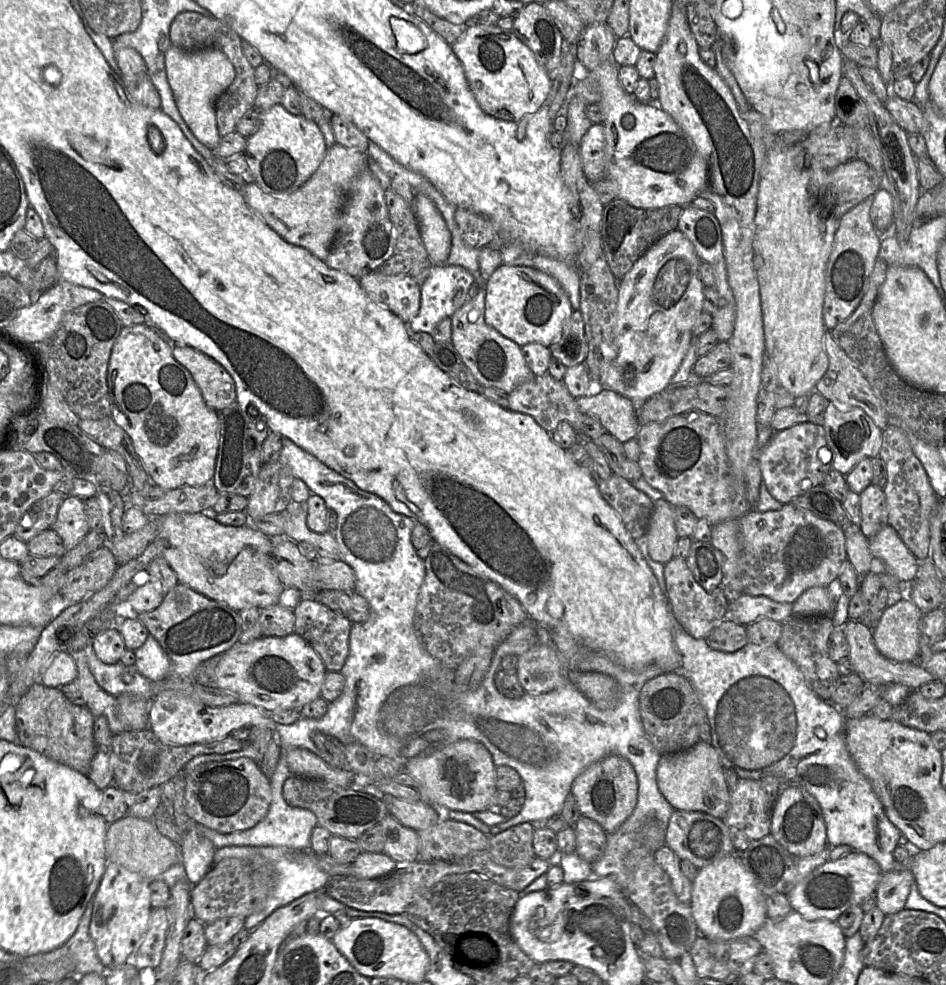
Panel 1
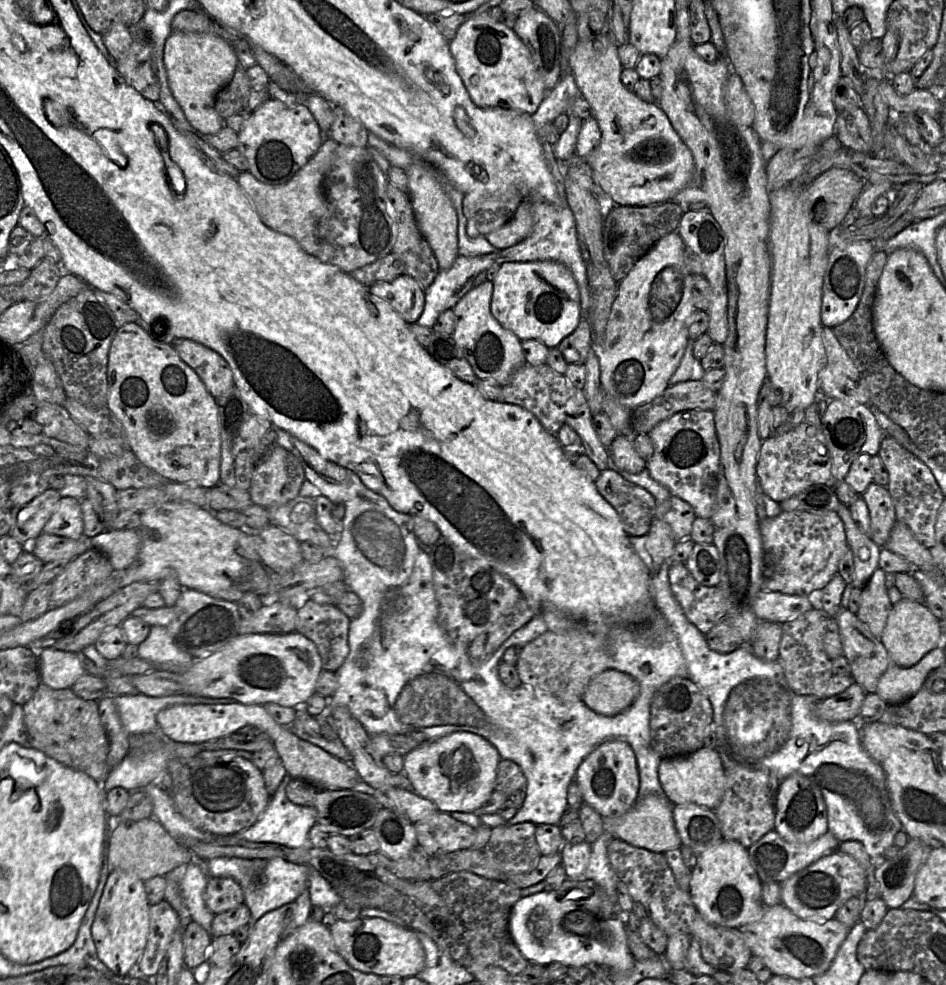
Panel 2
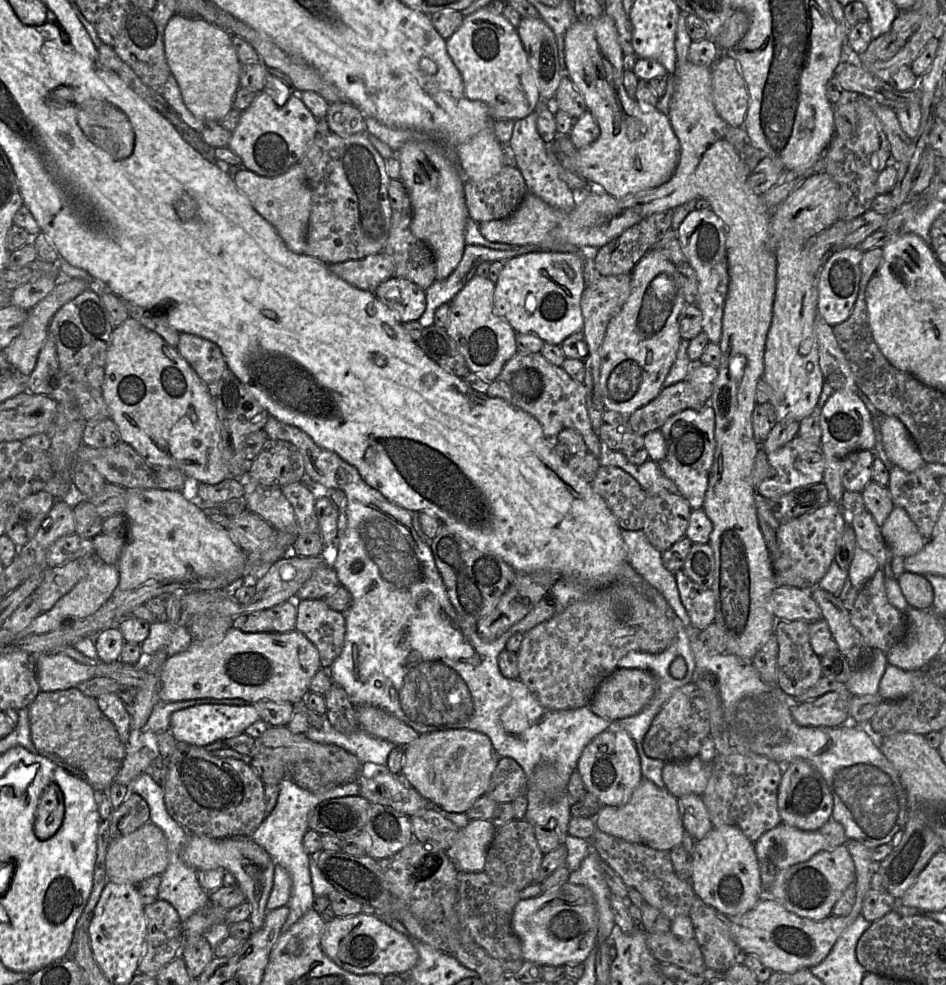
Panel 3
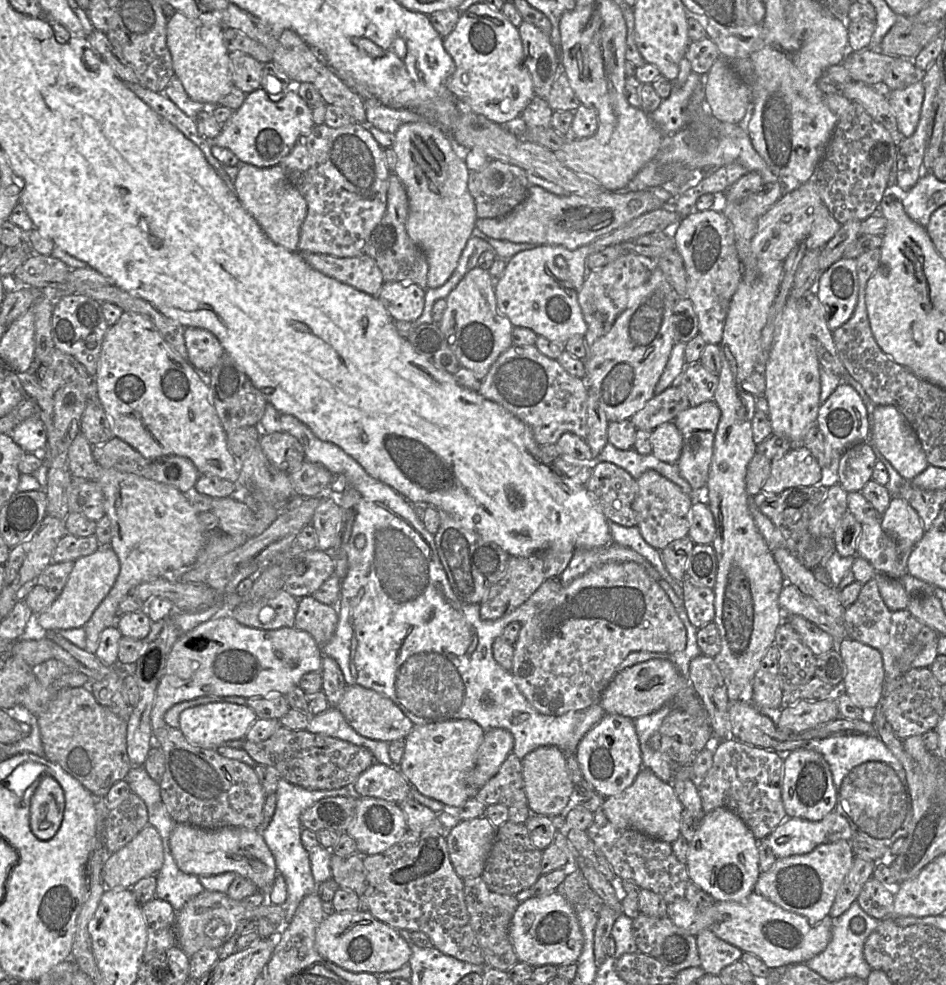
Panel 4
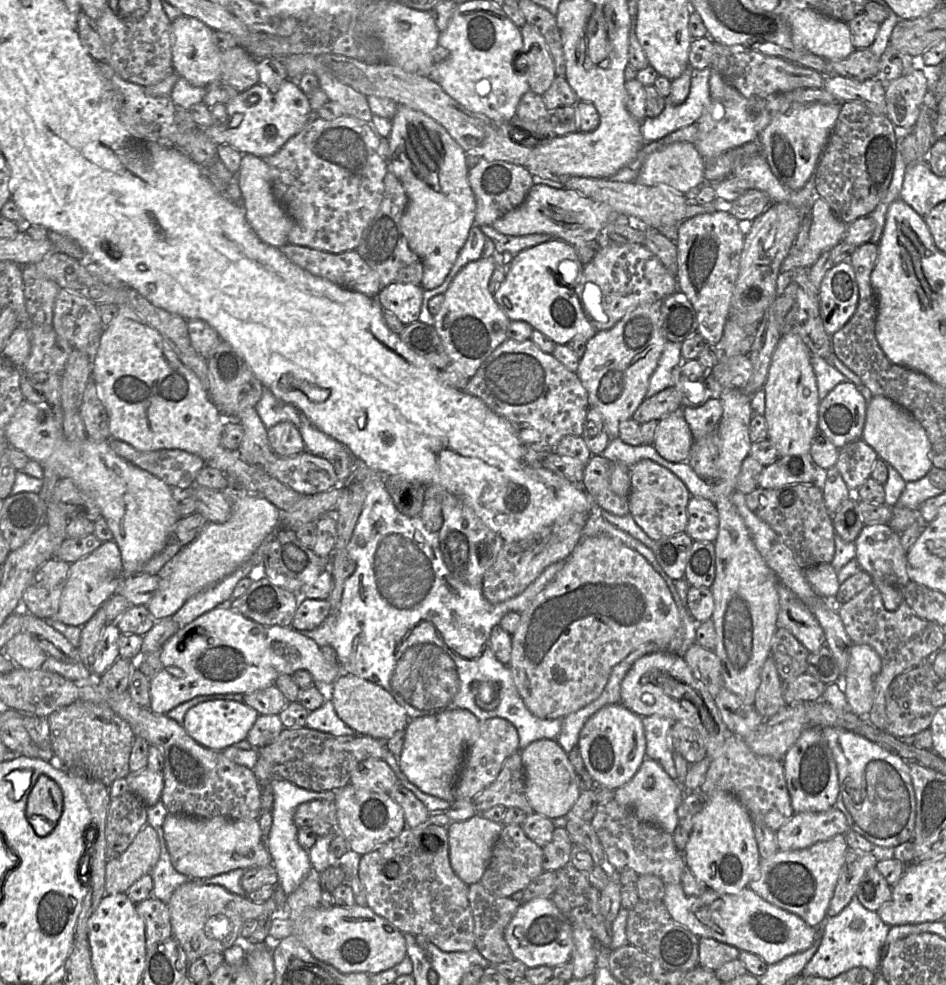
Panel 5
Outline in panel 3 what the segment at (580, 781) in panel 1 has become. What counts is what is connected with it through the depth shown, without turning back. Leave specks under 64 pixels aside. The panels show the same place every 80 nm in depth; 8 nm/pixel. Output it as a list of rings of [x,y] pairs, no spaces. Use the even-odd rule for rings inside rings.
[[[625,729],[605,730],[596,735],[583,749],[576,769],[586,791],[595,795],[602,805],[619,806],[627,803],[643,778],[635,742]]]

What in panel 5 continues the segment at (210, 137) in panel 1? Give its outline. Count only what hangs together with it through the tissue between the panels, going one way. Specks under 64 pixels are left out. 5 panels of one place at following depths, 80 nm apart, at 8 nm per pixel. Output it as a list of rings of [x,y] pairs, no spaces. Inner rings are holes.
[[[181,15],[171,23],[171,54],[174,71],[190,84],[207,88],[221,81],[221,52],[213,41],[213,30],[201,21]]]

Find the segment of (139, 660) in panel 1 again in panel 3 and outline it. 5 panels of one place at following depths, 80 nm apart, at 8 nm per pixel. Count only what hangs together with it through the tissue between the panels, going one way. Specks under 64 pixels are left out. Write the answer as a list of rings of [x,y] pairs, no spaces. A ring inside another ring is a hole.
[[[164,618],[151,623],[148,637],[140,644],[144,656],[165,648],[169,657],[188,649],[191,635],[184,625],[170,625]]]

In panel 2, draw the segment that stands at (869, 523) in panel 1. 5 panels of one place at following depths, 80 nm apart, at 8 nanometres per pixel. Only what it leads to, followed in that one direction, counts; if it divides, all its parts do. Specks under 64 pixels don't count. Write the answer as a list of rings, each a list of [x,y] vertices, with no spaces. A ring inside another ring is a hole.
[[[872,482],[861,495],[870,515],[870,539],[884,547],[896,522],[892,499],[885,486]]]

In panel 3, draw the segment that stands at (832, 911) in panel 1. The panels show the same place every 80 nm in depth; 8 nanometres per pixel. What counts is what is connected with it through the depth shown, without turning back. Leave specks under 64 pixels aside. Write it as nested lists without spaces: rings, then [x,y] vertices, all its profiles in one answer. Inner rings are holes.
[[[844,844],[830,851],[820,851],[805,862],[777,871],[774,882],[764,895],[800,917],[821,921],[831,915],[834,904],[846,888],[855,883],[855,878],[854,862]]]

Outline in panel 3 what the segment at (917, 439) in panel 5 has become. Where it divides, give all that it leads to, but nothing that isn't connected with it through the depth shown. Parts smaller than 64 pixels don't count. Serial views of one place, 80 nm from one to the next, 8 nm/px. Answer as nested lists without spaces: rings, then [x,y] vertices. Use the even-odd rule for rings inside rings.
[[[881,415],[880,430],[885,453],[892,464],[908,472],[925,467],[926,462],[898,418]]]

